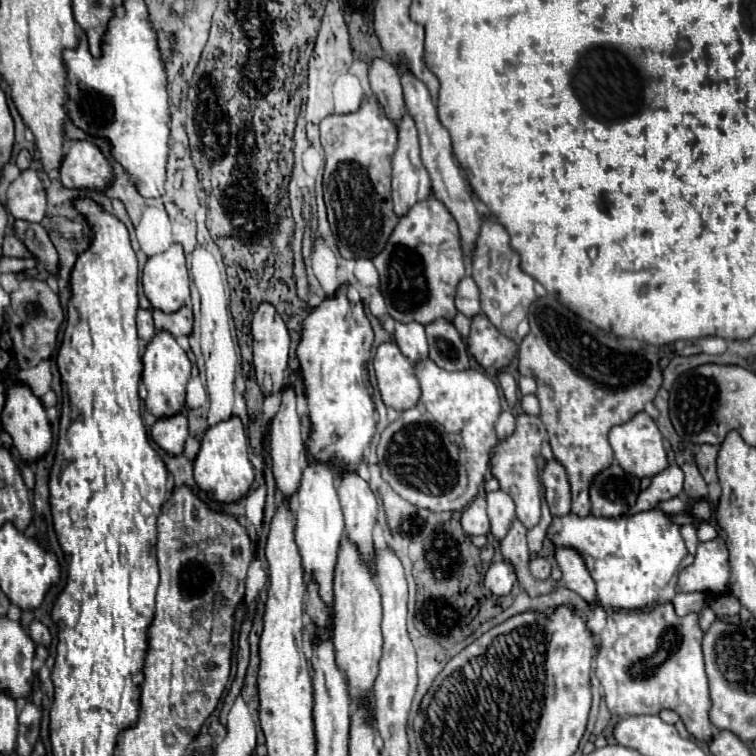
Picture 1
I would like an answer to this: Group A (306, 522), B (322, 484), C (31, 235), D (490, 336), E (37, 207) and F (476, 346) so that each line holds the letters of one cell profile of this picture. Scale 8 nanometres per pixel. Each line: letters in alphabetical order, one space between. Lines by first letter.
A B
C
D F
E

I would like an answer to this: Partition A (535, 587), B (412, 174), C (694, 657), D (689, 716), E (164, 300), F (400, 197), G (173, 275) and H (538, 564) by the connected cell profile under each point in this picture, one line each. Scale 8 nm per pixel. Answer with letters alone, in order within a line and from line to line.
A
B F
C D
E G
H

